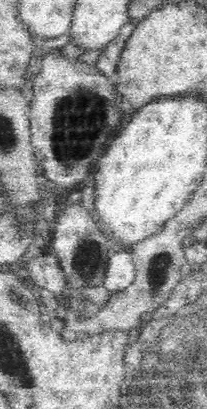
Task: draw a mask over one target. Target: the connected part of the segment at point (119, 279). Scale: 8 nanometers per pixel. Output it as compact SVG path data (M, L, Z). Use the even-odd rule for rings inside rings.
M129 250L111 254L107 260L107 270L102 285L112 292L125 290L135 278L135 267Z

